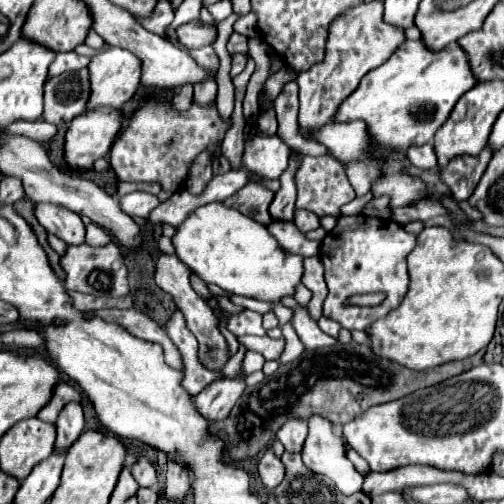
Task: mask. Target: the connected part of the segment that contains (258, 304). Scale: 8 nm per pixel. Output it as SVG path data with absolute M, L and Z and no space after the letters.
M232 295L230 301L235 305L242 306L245 309L258 312L262 315L271 311L272 309L272 304L270 302L264 302L254 298Z

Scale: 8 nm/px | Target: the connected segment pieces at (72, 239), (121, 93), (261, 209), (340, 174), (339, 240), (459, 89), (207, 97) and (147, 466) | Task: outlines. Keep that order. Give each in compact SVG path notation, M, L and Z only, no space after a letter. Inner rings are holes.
M38 202L34 208L36 220L54 236L62 238L66 244L82 244L84 242L84 224L80 216L68 208L48 204L48 202Z
M106 46L102 52L92 56L88 70L92 84L88 106L92 108L122 108L122 104L128 102L140 86L142 64L124 48Z
M250 182L242 190L238 190L234 196L230 196L224 204L230 208L236 208L238 212L268 226L268 220L270 220L268 204L272 202L272 196L274 196L274 192L264 188L260 182Z
M298 156L296 184L298 184L296 208L310 210L316 216L328 216L328 214L338 216L340 208L356 198L342 164L336 162L330 156L318 156L318 158L314 158L314 156Z
M342 216L340 222L322 242L320 260L324 264L324 280L328 284L328 296L324 300L324 316L336 320L346 330L366 330L378 318L394 310L408 290L406 256L414 248L416 236L404 232L404 228L388 218L372 216ZM386 292L386 300L380 306L366 308L354 306L346 300L356 294Z
M406 40L388 62L364 76L356 92L340 104L334 120L364 120L368 122L374 148L406 152L412 144L420 146L432 142L432 136L448 120L458 98L476 82L468 64L468 54L458 42L448 44L440 52L432 52L422 40Z
M208 80L208 82L202 82L194 88L194 102L200 104L200 106L212 106L212 102L215 101L217 95L217 84Z
M140 458L132 468L130 468L134 480L138 482L140 488L152 488L156 486L156 470L154 466L146 460L146 458Z

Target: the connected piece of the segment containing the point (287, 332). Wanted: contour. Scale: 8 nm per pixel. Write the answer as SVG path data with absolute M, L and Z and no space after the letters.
M290 324L280 326L280 328L282 328L282 336L284 336L284 340L286 340L286 348L284 348L282 356L280 356L280 362L286 364L286 362L296 360L296 356L300 356L300 354L304 352L304 346L302 346L300 338L296 336L296 332L294 332L294 328L292 328Z

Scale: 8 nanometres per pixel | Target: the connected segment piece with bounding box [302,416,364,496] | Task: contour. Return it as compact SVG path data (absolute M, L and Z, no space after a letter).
M312 416L308 420L302 460L312 472L330 478L342 494L350 496L362 490L362 474L346 458L342 438L334 436L332 424L322 416Z

